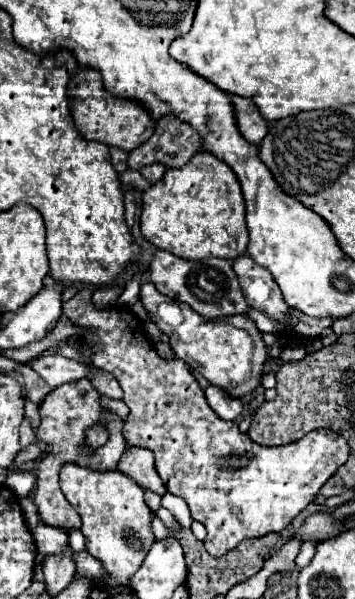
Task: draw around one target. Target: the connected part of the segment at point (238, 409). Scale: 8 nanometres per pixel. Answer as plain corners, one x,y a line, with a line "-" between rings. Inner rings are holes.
208,386
206,388
206,400
210,404
210,408
224,420
236,420
242,414
242,400
240,398
232,398
228,396
222,388
218,386

